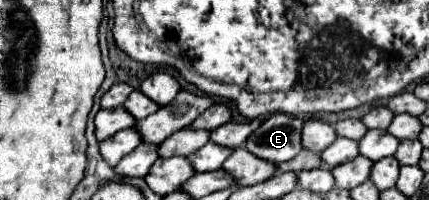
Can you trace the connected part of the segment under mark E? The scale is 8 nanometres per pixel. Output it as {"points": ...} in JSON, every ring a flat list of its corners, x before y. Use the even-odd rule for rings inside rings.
{"points":[[275,113,271,115,253,135,247,139,247,149,267,161,273,163,283,163,293,159,301,149,301,129,303,129,303,119,285,115,285,113]]}

